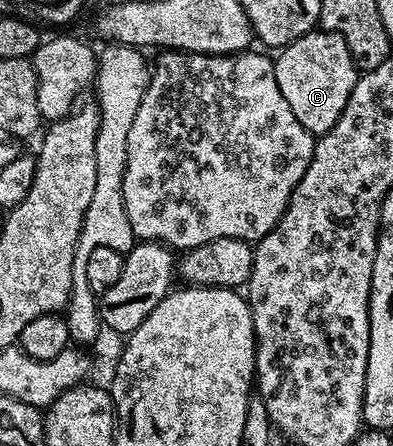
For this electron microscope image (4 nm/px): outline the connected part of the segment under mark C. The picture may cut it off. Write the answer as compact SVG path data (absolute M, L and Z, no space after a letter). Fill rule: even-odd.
M315 29L277 52L274 72L276 85L280 85L280 93L284 93L284 101L288 101L296 121L317 137L328 133L328 129L340 121L340 113L344 113L344 105L348 105L348 97L352 97L360 68L355 65L342 35Z

